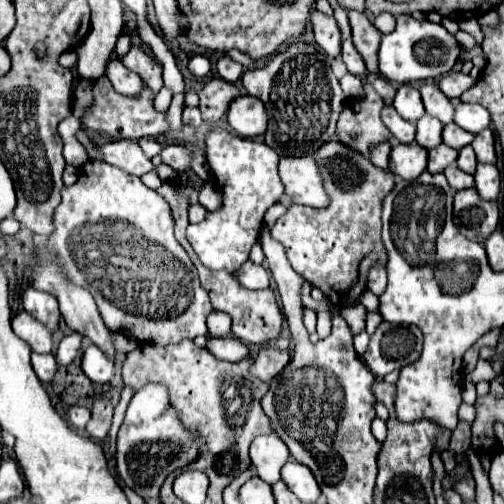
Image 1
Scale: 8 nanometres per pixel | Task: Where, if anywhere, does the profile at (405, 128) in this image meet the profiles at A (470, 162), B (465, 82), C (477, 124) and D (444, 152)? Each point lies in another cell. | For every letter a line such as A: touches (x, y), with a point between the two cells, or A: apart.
A: apart
B: apart
C: apart
D: apart

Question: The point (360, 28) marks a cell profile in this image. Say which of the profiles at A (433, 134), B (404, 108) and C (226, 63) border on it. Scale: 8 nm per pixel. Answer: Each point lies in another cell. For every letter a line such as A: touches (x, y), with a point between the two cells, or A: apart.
A: apart
B: apart
C: apart

